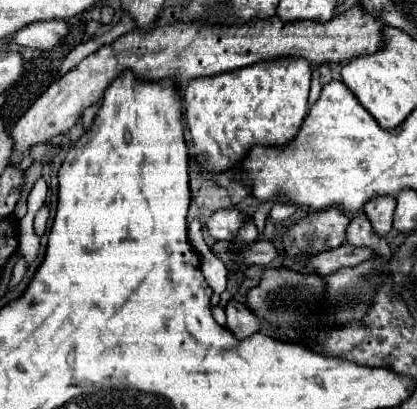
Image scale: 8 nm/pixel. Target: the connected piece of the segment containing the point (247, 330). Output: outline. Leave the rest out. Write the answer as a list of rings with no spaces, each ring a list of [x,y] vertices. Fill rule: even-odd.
[[[230,300],[226,304],[226,328],[238,338],[244,340],[262,328],[260,320],[246,308],[246,304]]]

